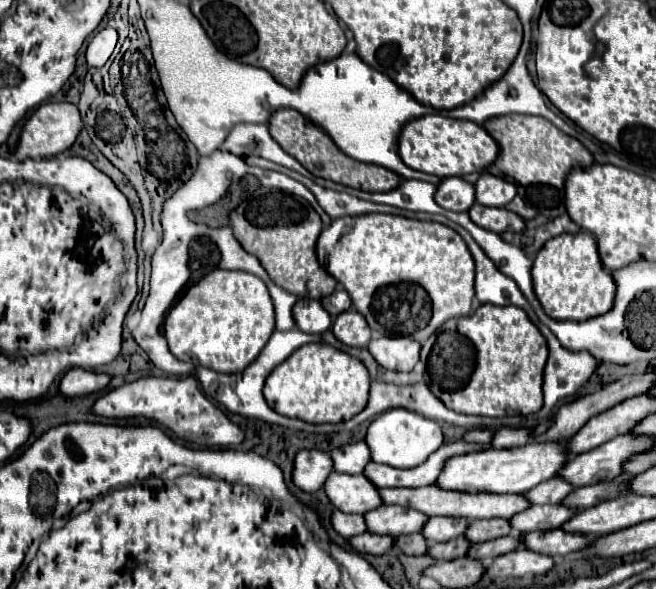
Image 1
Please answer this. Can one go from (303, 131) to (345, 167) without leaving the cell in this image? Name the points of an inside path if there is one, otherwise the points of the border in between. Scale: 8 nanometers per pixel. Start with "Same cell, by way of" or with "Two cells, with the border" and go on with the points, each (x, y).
Same cell, by way of (326, 143)

